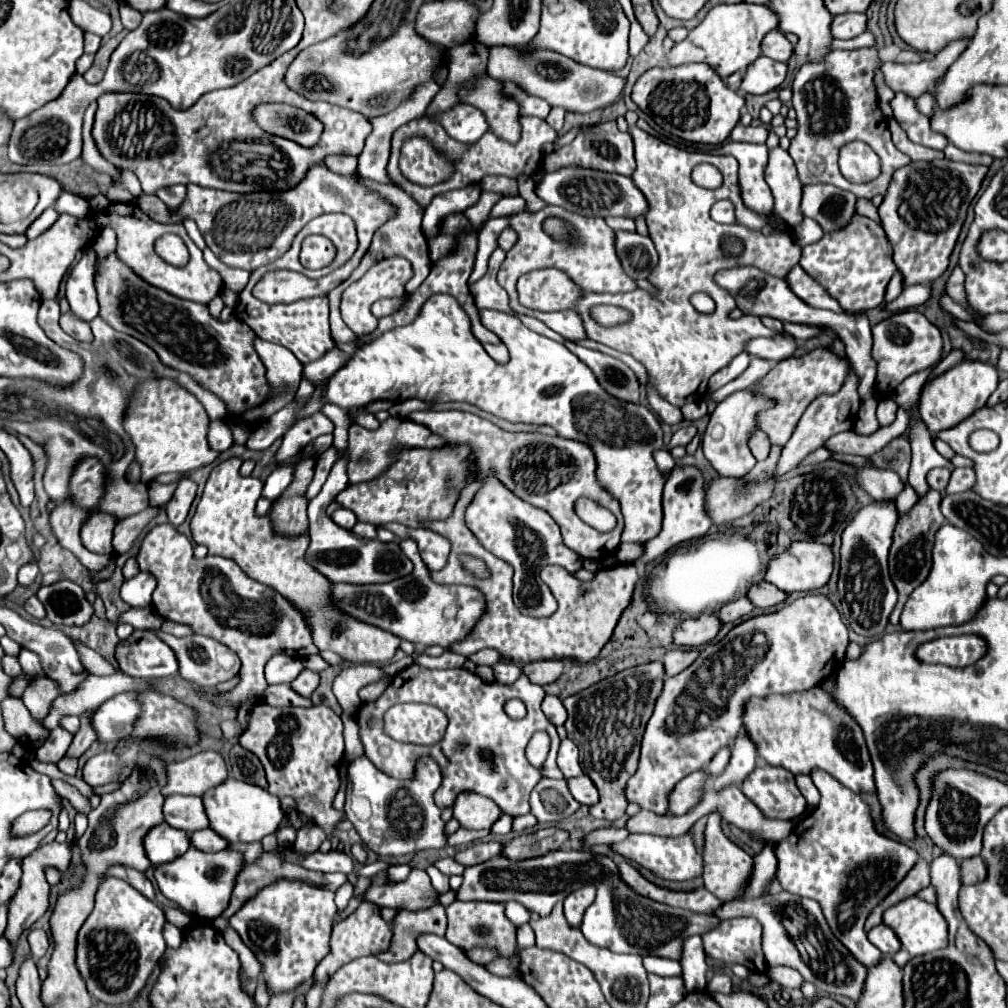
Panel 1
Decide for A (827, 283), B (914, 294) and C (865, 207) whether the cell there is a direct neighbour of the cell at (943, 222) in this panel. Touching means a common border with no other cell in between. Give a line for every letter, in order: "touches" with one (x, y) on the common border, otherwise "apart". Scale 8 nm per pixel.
A: touches (889, 243)
B: touches (916, 283)
C: touches (878, 214)

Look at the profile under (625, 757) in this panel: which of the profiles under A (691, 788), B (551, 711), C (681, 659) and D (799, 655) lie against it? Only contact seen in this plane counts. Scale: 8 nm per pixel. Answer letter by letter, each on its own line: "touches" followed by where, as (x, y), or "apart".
A: apart
B: touches (566, 711)
C: touches (663, 667)
D: touches (641, 740)

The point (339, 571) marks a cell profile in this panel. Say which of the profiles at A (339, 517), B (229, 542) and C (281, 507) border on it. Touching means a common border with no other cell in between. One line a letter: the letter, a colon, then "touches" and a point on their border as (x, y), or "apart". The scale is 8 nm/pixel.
A: touches (339, 524)
B: touches (312, 563)
C: touches (307, 516)

